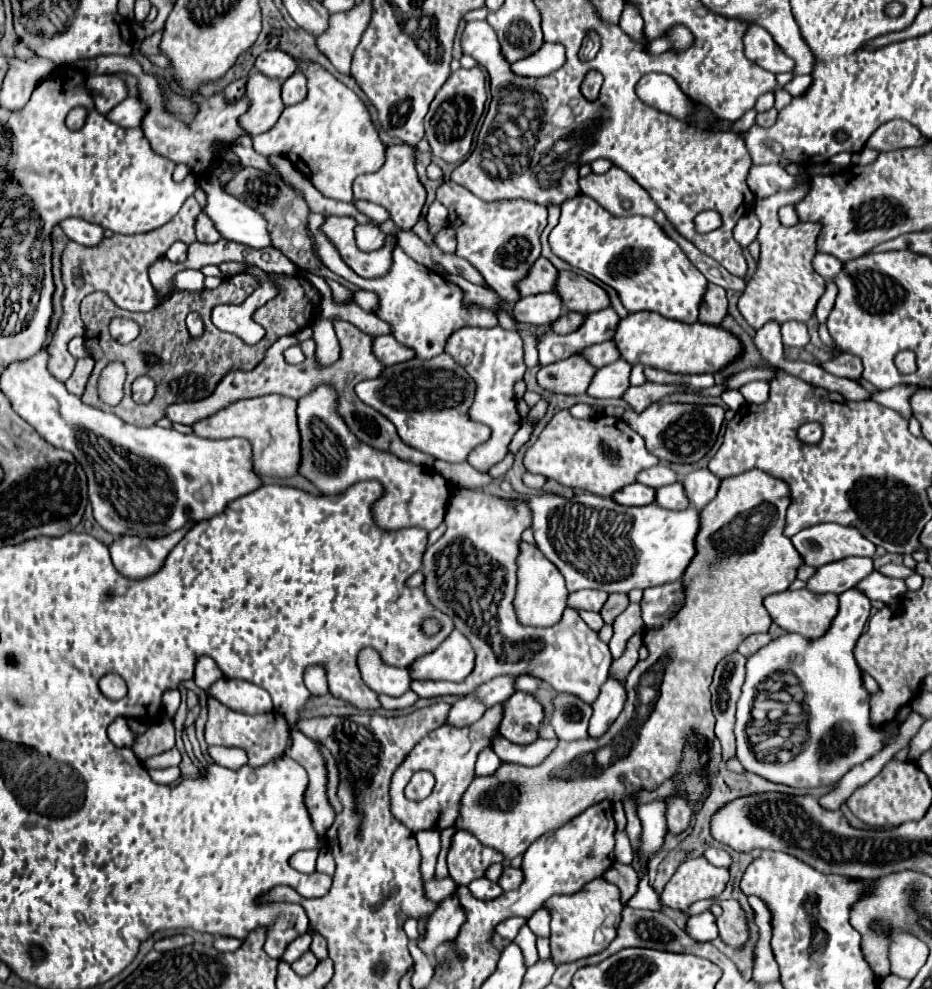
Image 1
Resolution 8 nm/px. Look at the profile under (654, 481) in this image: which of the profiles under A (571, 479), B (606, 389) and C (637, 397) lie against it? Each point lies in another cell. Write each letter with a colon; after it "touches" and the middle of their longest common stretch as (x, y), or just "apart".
A: touches (645, 469)
B: apart
C: apart

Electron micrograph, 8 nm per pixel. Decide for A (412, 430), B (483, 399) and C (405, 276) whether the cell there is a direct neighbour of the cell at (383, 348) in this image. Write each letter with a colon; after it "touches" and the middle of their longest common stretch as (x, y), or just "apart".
A: touches (398, 363)
B: apart
C: touches (403, 344)

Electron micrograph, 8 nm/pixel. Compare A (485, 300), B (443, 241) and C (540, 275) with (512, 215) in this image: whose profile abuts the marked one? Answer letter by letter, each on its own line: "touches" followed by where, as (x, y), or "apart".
A: touches (495, 291)
B: touches (455, 235)
C: touches (524, 277)

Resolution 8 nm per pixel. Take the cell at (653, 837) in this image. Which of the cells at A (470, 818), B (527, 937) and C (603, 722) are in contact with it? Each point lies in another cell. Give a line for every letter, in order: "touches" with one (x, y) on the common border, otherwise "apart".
A: touches (641, 833)
B: apart
C: apart

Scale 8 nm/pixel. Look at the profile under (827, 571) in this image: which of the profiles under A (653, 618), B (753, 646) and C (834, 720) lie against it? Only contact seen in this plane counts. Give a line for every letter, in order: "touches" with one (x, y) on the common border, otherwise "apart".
A: apart
B: apart
C: touches (847, 589)

